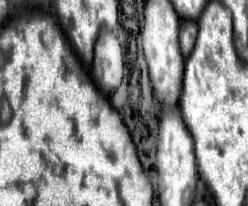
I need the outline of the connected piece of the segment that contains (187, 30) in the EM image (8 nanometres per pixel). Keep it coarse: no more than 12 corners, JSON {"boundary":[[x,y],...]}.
{"boundary":[[183,21],[179,31],[181,53],[195,47],[195,21]]}

